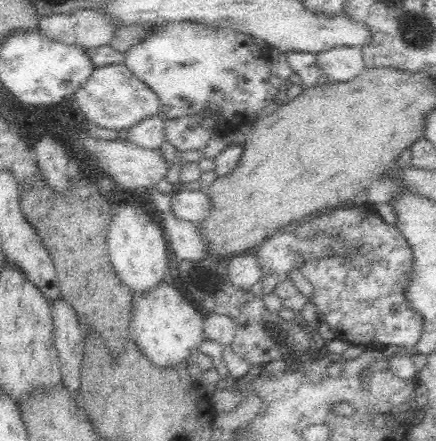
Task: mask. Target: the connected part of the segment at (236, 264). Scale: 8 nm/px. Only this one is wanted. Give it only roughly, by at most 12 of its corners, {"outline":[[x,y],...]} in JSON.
{"outline":[[254,251],[226,260],[227,280],[251,291],[261,270]]}

